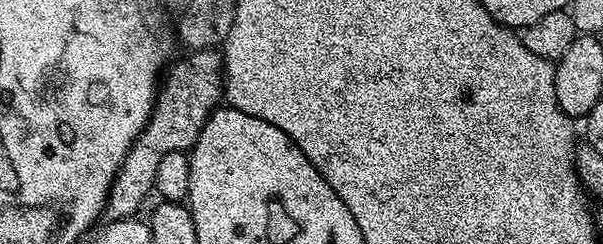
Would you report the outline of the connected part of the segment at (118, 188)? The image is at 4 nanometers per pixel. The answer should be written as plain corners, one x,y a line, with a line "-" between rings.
212,48
193,50
186,56
188,58
181,59
175,67
172,65
166,71
156,93
155,106
151,109
149,120
121,164
119,174
111,186
111,195
107,198
105,214
108,219
130,218
140,213
138,210
142,208
147,193
150,195
155,189
157,164
161,164
168,152
190,151
211,115
224,101
225,75
222,53

